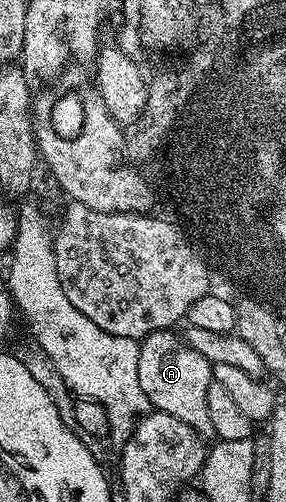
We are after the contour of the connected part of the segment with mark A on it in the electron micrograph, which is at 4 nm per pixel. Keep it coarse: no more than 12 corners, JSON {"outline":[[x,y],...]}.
{"outline":[[174,329],[139,342],[141,392],[213,435],[213,367]]}

